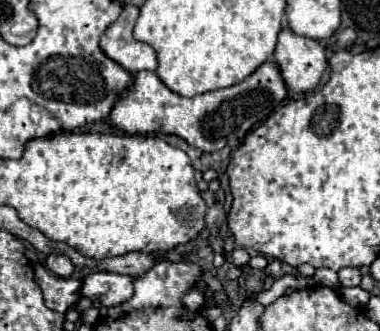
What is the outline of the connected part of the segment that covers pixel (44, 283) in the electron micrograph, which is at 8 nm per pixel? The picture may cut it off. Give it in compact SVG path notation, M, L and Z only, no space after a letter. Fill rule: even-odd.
M42 264L34 266L34 278L36 284L40 286L42 294L44 294L44 302L48 308L52 308L54 312L66 312L68 308L72 308L78 300L78 288L80 288L80 280L72 280L72 278L60 278L52 272L48 272Z

